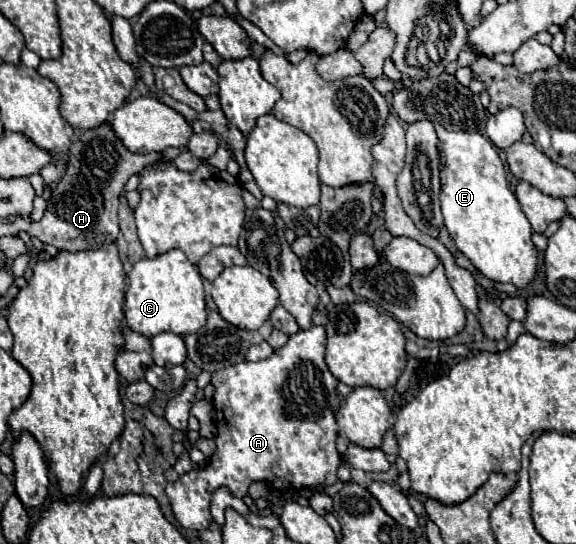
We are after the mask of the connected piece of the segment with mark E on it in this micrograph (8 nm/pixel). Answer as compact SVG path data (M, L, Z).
M433 123L441 141L441 213L459 251L487 277L519 289L535 279L537 249L515 193L509 189L503 161L495 145L481 133L447 131Z

